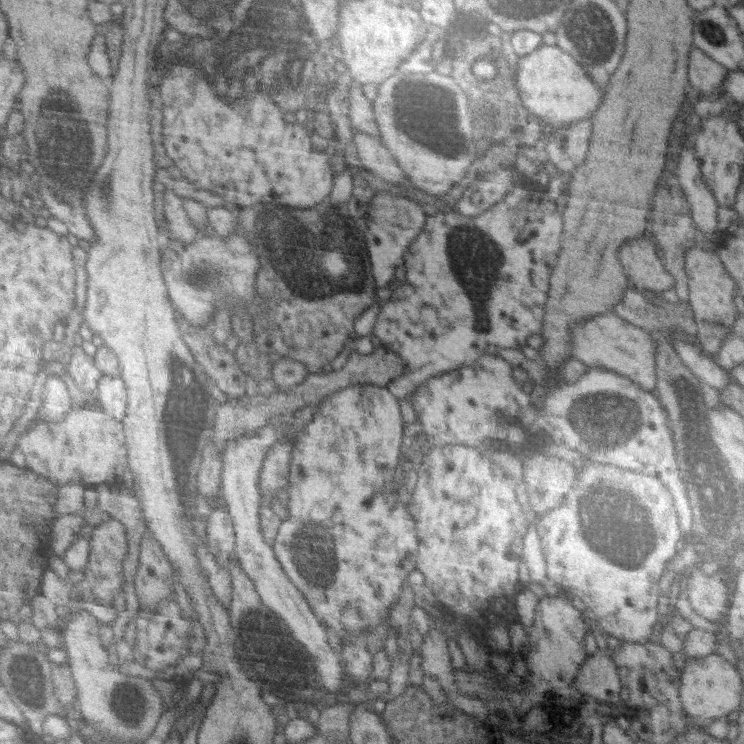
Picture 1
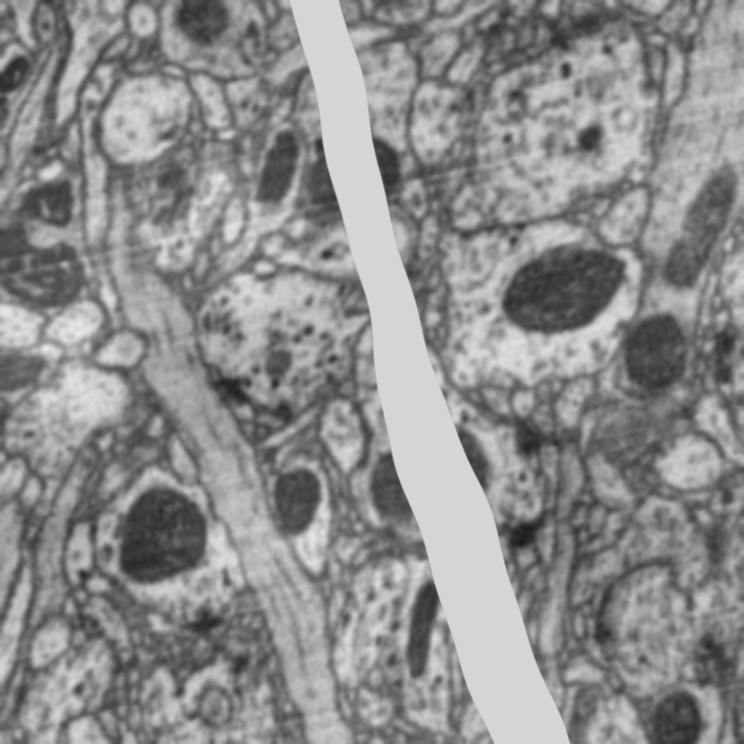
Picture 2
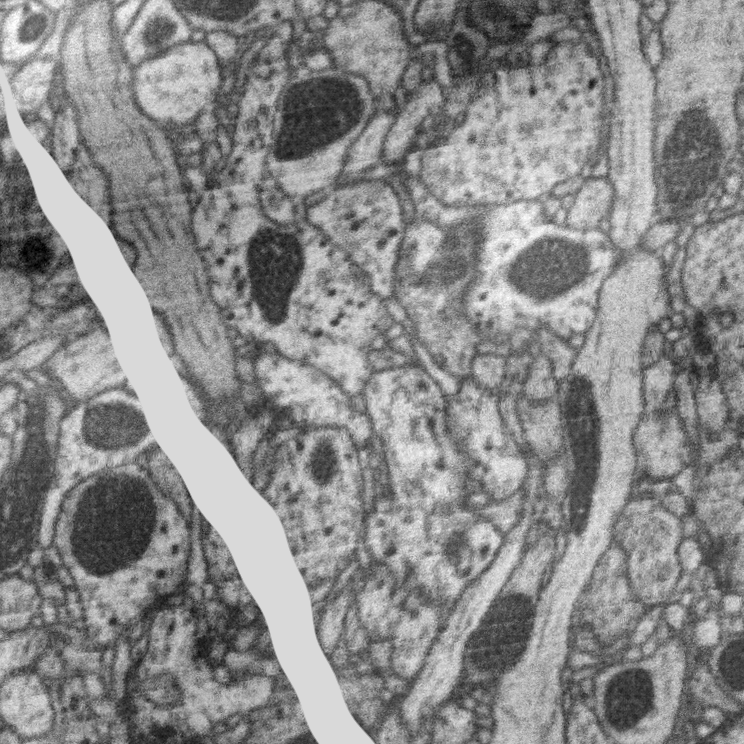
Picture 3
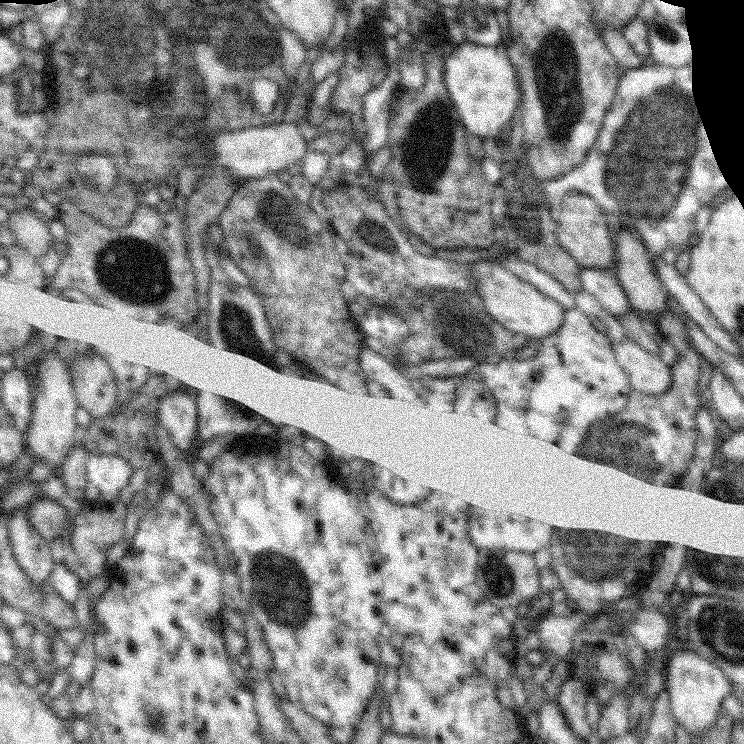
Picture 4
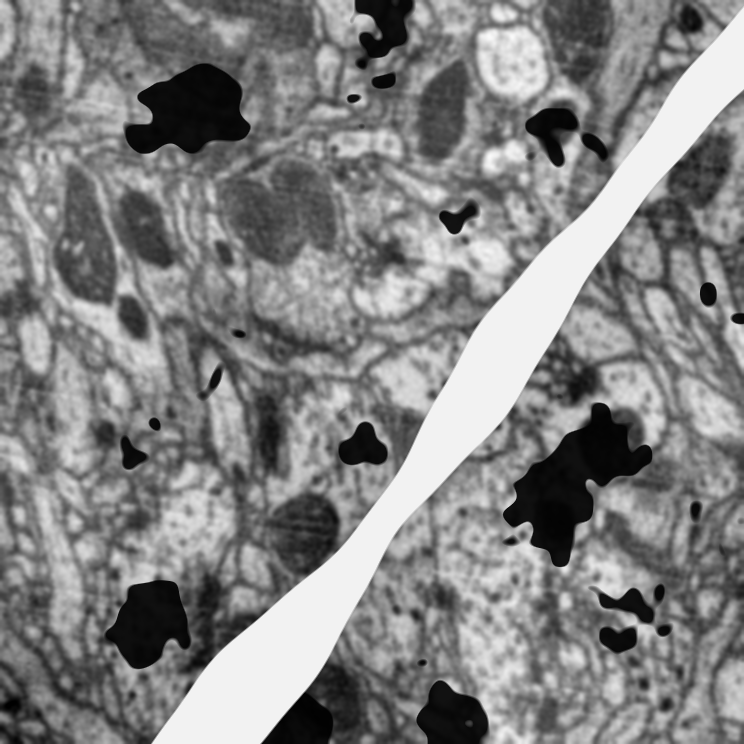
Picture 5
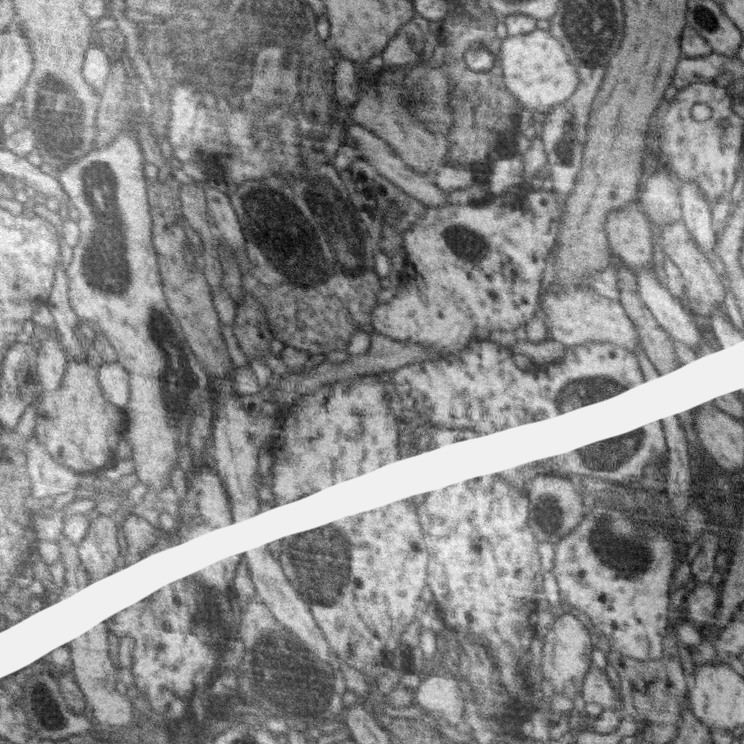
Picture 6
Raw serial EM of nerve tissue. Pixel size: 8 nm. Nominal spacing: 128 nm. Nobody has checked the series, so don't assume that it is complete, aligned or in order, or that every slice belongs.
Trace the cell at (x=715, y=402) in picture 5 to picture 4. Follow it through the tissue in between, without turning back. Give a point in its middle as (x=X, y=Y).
(x=648, y=375)

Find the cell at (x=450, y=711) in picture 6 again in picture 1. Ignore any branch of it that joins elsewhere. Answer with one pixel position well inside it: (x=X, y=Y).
(x=436, y=663)

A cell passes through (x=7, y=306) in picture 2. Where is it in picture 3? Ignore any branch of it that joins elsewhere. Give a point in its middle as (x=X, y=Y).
(x=5, y=298)

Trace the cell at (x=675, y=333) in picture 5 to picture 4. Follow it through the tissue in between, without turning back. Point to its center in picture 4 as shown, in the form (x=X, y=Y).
(x=609, y=291)

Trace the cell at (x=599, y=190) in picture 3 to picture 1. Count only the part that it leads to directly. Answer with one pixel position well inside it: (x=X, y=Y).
(x=180, y=227)

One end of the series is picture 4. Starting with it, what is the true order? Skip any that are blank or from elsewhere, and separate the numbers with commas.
4, 5, 6, 1, 3, 2

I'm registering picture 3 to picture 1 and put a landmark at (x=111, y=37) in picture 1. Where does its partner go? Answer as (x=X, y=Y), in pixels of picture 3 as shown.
(x=645, y=31)

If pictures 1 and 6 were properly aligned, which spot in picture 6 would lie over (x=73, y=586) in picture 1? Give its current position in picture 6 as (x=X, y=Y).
(x=67, y=571)

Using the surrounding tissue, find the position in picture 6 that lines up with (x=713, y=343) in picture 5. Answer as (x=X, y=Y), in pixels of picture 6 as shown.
(x=697, y=316)

